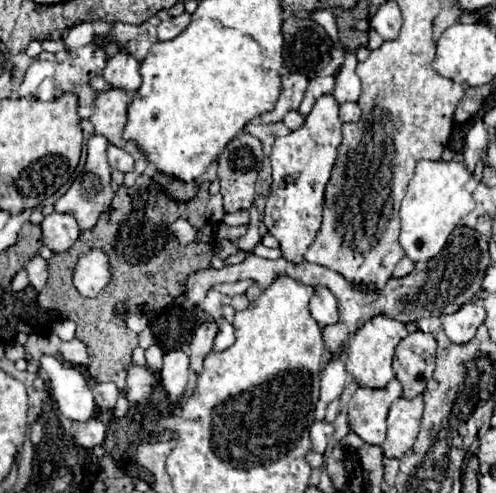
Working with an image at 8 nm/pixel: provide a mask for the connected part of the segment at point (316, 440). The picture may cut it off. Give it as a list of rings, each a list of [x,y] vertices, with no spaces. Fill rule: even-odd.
[[[315,422],[311,426],[311,450],[323,454],[327,448],[327,440],[333,434],[333,426],[327,422]]]

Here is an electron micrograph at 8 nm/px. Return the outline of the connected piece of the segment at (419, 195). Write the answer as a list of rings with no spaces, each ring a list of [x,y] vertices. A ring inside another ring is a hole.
[[[421,160],[415,168],[415,176],[409,182],[407,194],[399,210],[399,218],[401,218],[399,244],[405,250],[407,258],[419,262],[439,254],[453,228],[473,208],[475,208],[475,200],[471,196],[471,174],[465,164],[455,160],[451,162]]]

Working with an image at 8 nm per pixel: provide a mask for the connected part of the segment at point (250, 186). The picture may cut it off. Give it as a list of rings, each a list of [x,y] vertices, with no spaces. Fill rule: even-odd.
[[[241,132],[239,136],[235,136],[225,150],[219,154],[217,158],[219,166],[217,166],[217,178],[221,184],[221,196],[223,196],[223,208],[225,212],[237,212],[237,210],[249,210],[255,204],[255,182],[257,176],[263,168],[263,150],[261,150],[261,142],[247,134]]]

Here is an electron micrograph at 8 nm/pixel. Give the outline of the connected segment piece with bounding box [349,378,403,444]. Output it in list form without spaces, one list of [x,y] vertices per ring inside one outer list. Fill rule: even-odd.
[[[395,378],[381,390],[357,388],[349,402],[349,426],[367,444],[383,444],[385,420],[393,400],[401,396],[401,382]]]

